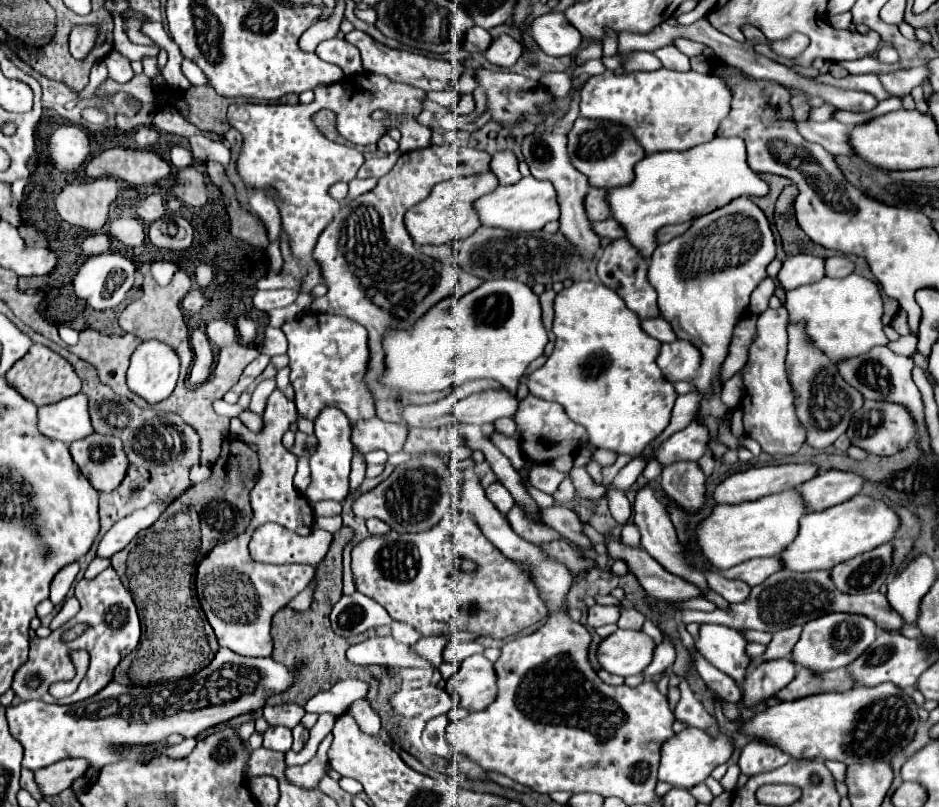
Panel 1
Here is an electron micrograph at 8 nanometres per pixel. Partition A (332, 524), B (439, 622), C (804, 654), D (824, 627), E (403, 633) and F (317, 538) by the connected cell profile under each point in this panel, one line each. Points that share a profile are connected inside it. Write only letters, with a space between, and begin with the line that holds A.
A
B
C D
E
F

